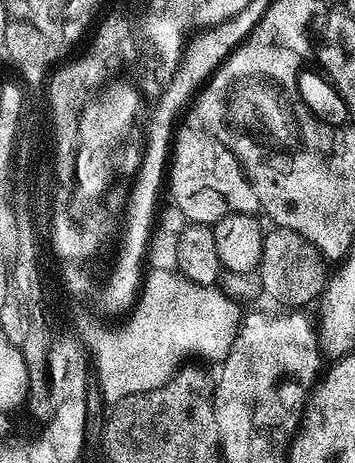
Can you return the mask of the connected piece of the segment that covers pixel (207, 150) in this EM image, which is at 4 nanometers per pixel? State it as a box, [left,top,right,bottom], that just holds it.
[168,129,260,225]

